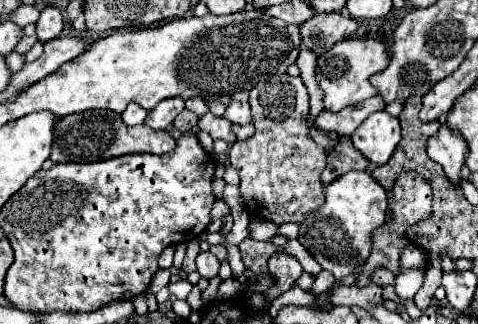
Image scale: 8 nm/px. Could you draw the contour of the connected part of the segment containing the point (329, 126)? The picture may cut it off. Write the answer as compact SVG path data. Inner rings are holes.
M371 97L367 101L363 101L361 105L351 105L345 107L339 113L331 113L331 111L321 111L315 119L315 127L319 127L319 131L335 131L339 135L349 137L363 119L367 119L371 113L381 111L385 107L381 97Z

